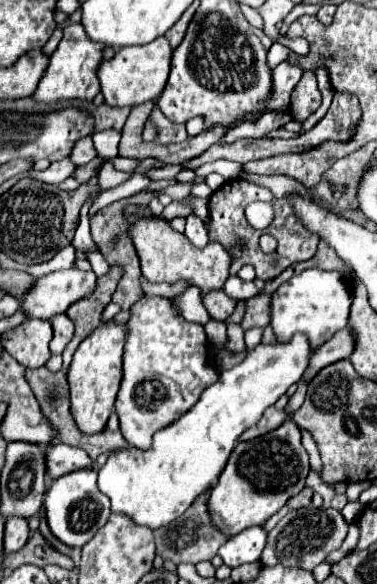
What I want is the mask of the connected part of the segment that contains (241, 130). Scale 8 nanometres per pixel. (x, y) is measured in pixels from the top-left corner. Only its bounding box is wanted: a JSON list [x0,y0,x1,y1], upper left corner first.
[220,112,291,143]

